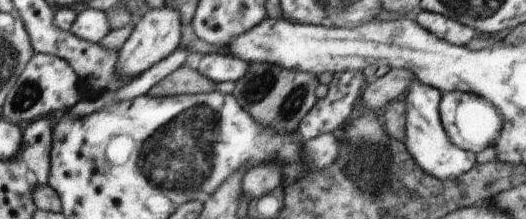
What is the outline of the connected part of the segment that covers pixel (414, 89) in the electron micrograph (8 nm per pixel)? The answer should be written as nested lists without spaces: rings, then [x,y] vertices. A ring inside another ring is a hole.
[[[417,77],[410,82],[408,90],[402,95],[404,104],[406,104],[406,130],[405,145],[410,156],[416,161],[416,164],[424,171],[439,178],[440,180],[454,180],[460,178],[463,174],[474,168],[476,155],[470,151],[463,151],[458,148],[446,134],[441,123],[439,104],[443,93],[432,86],[422,84]]]

